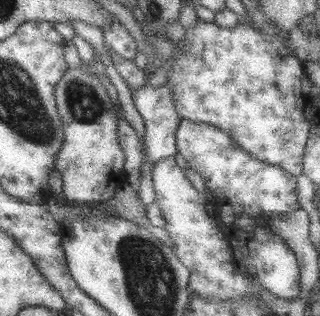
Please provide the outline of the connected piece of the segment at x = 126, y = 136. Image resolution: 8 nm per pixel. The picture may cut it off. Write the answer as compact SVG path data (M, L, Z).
M125 124L119 127L119 143L123 145L123 151L125 151L125 170L128 174L128 182L137 187L141 182L141 166L145 162L141 137L133 127Z

